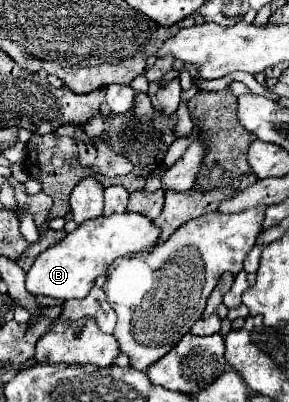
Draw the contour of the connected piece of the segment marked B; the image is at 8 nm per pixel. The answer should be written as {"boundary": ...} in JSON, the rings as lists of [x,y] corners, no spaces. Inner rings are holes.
{"boundary":[[[136,212],[100,216],[82,222],[74,232],[70,232],[62,242],[50,246],[42,252],[26,274],[26,290],[30,294],[42,294],[50,298],[86,298],[98,276],[106,274],[108,266],[118,256],[130,256],[136,252],[146,252],[158,244],[160,228],[146,216]]]}

